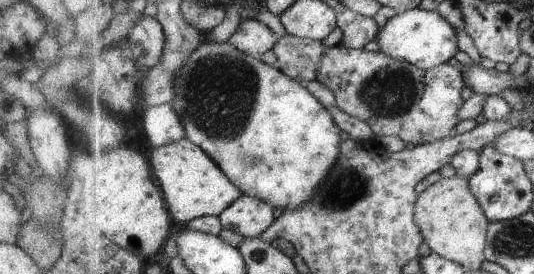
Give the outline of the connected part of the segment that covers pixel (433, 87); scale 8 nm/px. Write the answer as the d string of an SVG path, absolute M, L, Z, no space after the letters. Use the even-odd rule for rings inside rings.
M337 44L333 48L328 49L327 53L323 56L323 63L318 69L317 80L334 93L337 106L342 111L367 123L376 136L397 136L403 139L403 141L406 141L406 143L412 143L414 146L418 146L419 144L426 144L443 138L449 138L451 131L453 131L453 127L460 122L459 119L457 119L457 113L459 113L459 107L463 105L463 95L461 95L461 91L463 91L463 87L466 86L463 75L463 71L455 62L445 62L444 64L438 65L430 70L424 70L411 65L408 61L388 56L381 50L370 52L360 50L359 48L348 48L347 46Z

